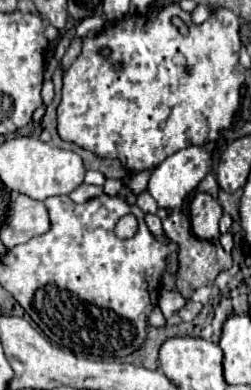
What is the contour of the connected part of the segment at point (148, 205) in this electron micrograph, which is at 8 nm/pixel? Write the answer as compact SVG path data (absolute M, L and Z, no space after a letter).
M144 189L142 193L136 195L136 205L144 211L144 213L156 213L158 211L158 203L154 201L154 197L148 193L148 189Z

